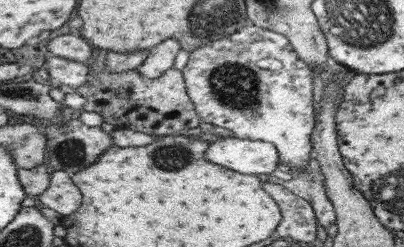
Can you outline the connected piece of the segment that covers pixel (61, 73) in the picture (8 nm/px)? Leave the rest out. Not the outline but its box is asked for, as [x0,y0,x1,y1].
[47,54,91,89]

